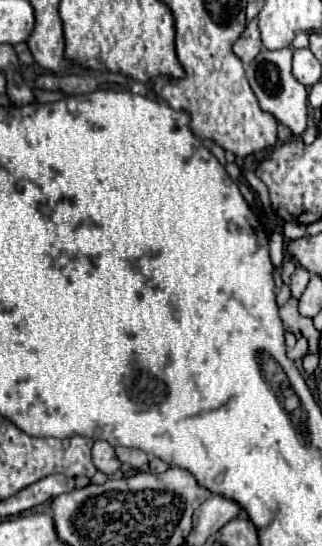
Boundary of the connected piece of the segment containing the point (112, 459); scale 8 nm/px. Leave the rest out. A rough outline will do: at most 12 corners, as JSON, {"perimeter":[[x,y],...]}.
{"perimeter":[[95,441],[93,463],[105,475],[119,471],[115,449]]}

